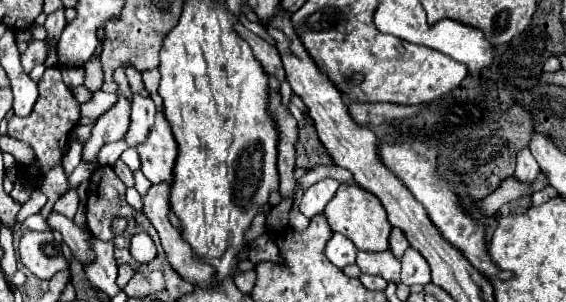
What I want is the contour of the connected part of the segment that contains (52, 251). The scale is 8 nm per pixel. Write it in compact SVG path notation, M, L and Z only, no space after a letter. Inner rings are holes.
M26 231L20 239L20 261L40 279L50 281L58 271L68 269L60 243L50 231Z

